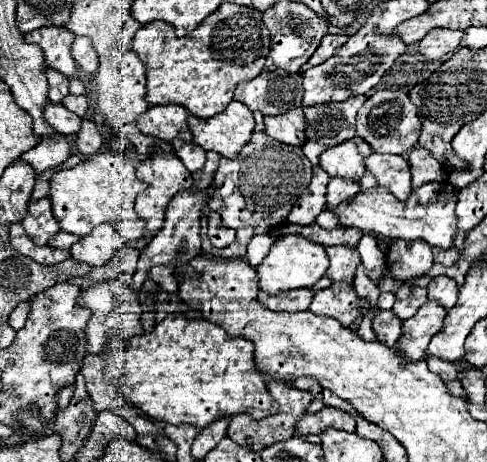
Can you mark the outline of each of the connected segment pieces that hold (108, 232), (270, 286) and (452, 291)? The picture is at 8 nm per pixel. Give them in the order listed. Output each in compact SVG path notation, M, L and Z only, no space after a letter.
M103 223L103 225L97 225L89 235L81 237L71 247L71 257L91 267L101 267L111 259L111 255L121 247L121 243L123 239L115 231L115 227L109 223Z
M297 233L287 235L287 237L281 237L275 241L269 255L257 267L259 287L267 295L279 295L279 293L285 293L291 289L301 289L301 287L311 289L325 275L327 267L329 267L329 257L325 253L325 247L321 247L319 243L313 243Z
M445 275L435 277L429 283L429 299L443 303L445 309L451 309L455 305L457 291L459 291L459 285L451 277L445 277Z

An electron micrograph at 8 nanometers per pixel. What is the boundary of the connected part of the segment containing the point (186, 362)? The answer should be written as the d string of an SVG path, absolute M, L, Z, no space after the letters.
M165 317L151 333L131 337L125 343L125 365L121 369L119 393L141 409L151 419L171 425L197 425L207 427L221 417L247 413L253 419L265 419L277 413L277 401L267 391L267 385L253 363L253 343L231 337L223 327L211 321L191 321L185 317Z

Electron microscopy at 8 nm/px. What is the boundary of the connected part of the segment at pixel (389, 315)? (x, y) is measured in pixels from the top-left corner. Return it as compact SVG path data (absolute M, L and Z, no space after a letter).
M379 311L371 321L373 333L377 341L385 343L387 347L397 347L397 339L401 337L401 321L393 311Z

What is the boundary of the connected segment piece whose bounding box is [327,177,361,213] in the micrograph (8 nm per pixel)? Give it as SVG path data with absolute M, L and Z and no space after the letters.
M333 177L329 181L329 187L327 187L327 211L335 211L335 207L345 201L345 199L351 199L353 195L357 195L361 191L359 183L353 183L353 179L337 179Z

